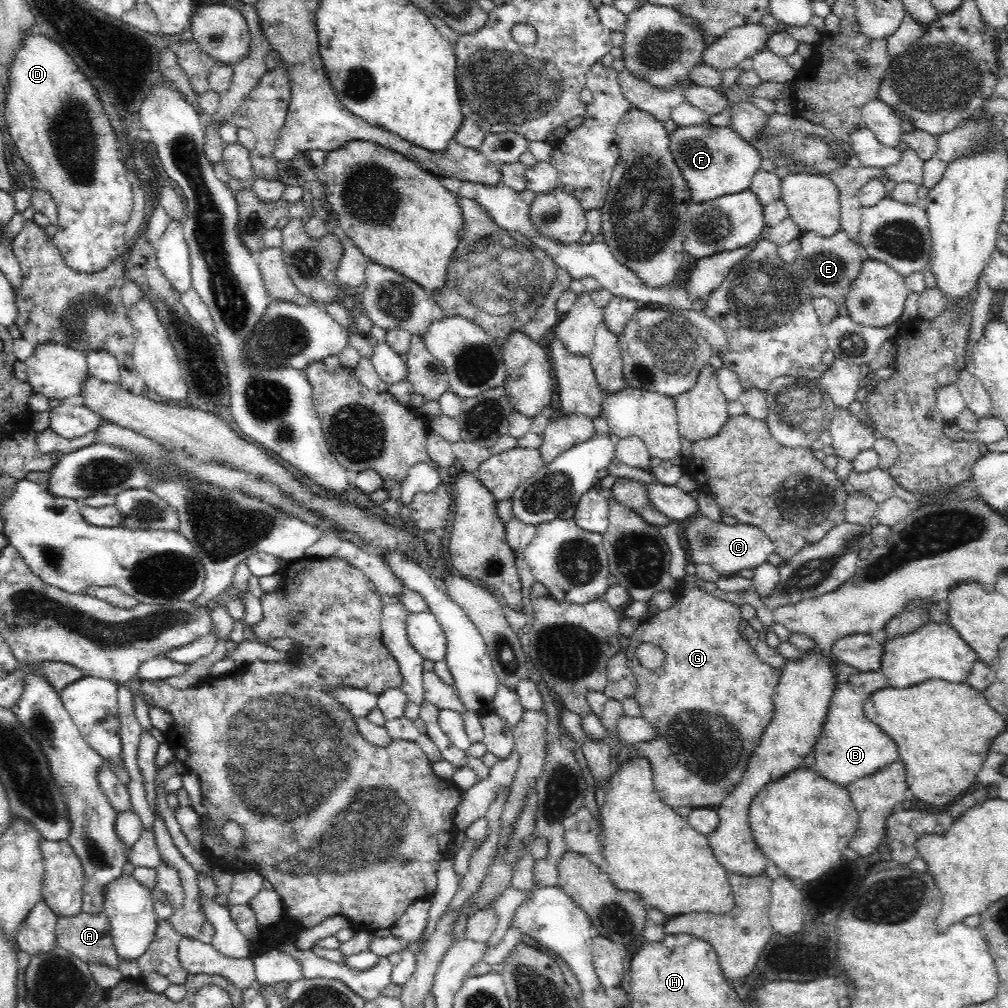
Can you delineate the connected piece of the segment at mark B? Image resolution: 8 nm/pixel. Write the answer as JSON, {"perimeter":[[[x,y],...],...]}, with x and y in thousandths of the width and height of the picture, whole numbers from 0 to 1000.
{"perimeter":[[[835,656],[828,658],[829,681],[822,694],[821,706],[813,733],[808,738],[809,756],[806,764],[815,773],[833,781],[840,781],[849,774],[871,766],[873,762],[892,753],[892,746],[886,734],[874,725],[856,705],[857,695],[866,687],[881,682],[881,676],[874,666],[853,667]]]}

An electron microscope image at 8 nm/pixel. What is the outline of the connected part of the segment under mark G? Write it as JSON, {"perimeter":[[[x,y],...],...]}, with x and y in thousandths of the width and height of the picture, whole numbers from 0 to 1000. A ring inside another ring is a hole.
{"perimeter":[[[681,579],[673,581],[668,585],[671,595],[665,603],[659,605],[659,607],[652,608],[649,611],[643,612],[639,617],[635,617],[634,622],[630,624],[626,631],[624,631],[623,642],[619,644],[619,648],[622,653],[622,660],[625,665],[628,665],[628,670],[632,675],[632,684],[630,685],[629,691],[633,696],[636,704],[636,711],[645,717],[649,724],[649,732],[642,734],[641,736],[632,736],[628,738],[629,747],[632,750],[638,750],[645,758],[648,766],[648,779],[655,791],[655,794],[659,795],[667,803],[675,802],[675,800],[686,801],[687,803],[694,802],[710,802],[726,784],[732,778],[734,778],[738,764],[741,761],[742,753],[748,746],[750,739],[754,736],[754,731],[758,726],[758,723],[763,719],[766,714],[769,700],[767,699],[767,690],[769,689],[770,682],[773,681],[774,665],[770,665],[764,662],[760,657],[756,656],[752,651],[752,648],[744,643],[742,636],[734,631],[732,628],[732,620],[736,617],[736,611],[734,607],[734,601],[724,597],[712,594],[699,586],[696,586],[692,582]],[[644,637],[649,641],[652,641],[659,648],[660,656],[656,665],[653,667],[647,667],[639,665],[632,655],[629,653],[631,645],[635,639]]]}

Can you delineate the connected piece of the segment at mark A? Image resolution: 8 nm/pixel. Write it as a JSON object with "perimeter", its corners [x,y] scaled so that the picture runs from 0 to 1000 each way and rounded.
{"perimeter":[[[80,903],[73,909],[57,910],[55,930],[59,939],[85,956],[95,954],[108,960],[118,960],[119,951],[104,905],[87,907]]]}

